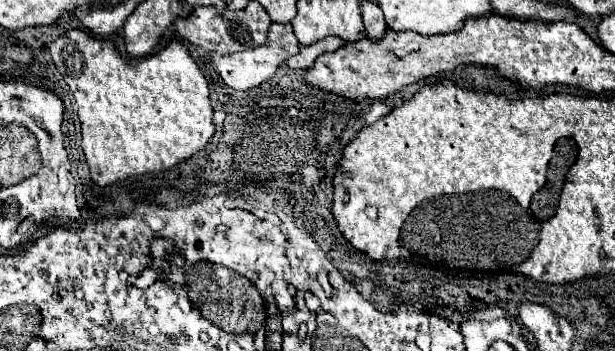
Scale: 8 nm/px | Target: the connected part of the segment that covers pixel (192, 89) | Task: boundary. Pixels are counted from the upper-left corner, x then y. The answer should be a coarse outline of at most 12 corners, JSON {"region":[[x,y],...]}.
{"region":[[70,29],[48,49],[98,187],[170,171],[214,135],[180,41],[128,65]]}

